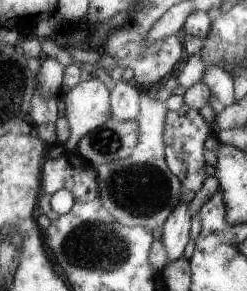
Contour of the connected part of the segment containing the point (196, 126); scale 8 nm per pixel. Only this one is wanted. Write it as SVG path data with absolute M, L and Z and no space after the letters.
M184 104L179 110L169 111L164 122L164 153L170 171L181 181L183 190L199 192L210 169L204 158L204 143L211 128L195 109Z

